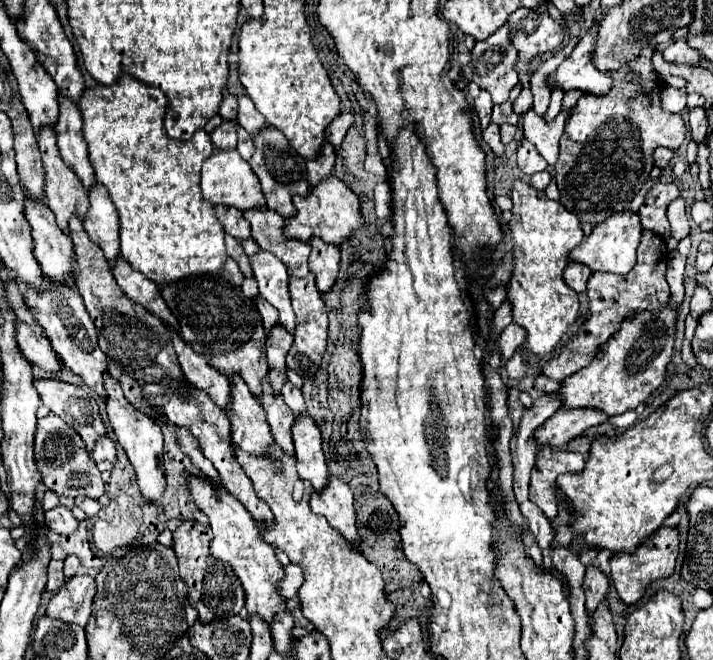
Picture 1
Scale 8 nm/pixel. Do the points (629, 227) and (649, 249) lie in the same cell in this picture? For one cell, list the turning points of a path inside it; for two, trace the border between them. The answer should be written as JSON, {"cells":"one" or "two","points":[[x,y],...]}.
{"cells":"two","points":[[591,272],[626,275],[637,261],[637,250],[643,230]]}

